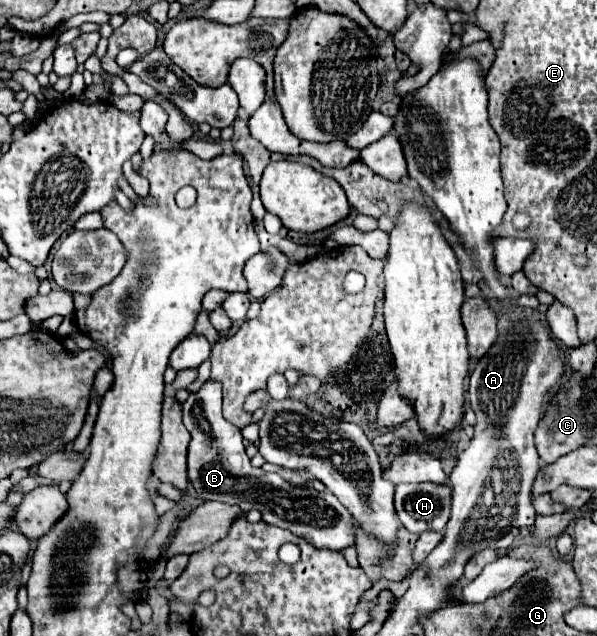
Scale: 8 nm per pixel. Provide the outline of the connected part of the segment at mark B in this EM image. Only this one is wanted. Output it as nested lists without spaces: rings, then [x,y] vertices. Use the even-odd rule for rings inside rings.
[[[208,380],[196,394],[190,394],[188,400],[182,404],[184,410],[184,426],[192,434],[190,446],[188,446],[188,480],[194,486],[194,490],[204,498],[204,500],[216,500],[224,502],[230,506],[238,506],[242,512],[258,510],[262,514],[262,520],[266,524],[290,530],[292,534],[306,538],[312,546],[318,548],[328,548],[328,550],[344,550],[354,544],[354,534],[352,534],[352,516],[350,512],[338,502],[338,498],[330,492],[316,492],[314,488],[300,488],[288,484],[280,474],[268,474],[264,470],[256,470],[250,464],[250,458],[244,452],[242,444],[242,434],[240,430],[226,422],[222,416],[222,386],[218,382]]]

